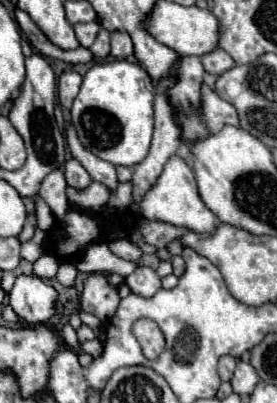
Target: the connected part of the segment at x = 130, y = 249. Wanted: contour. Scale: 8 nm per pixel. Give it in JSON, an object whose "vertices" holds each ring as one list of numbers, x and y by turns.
{"vertices":[[128,239,108,241,108,247,110,247,110,251,112,251,116,257,122,257,122,259,128,259,128,261,138,261,138,257,142,255,140,249,134,247]]}

